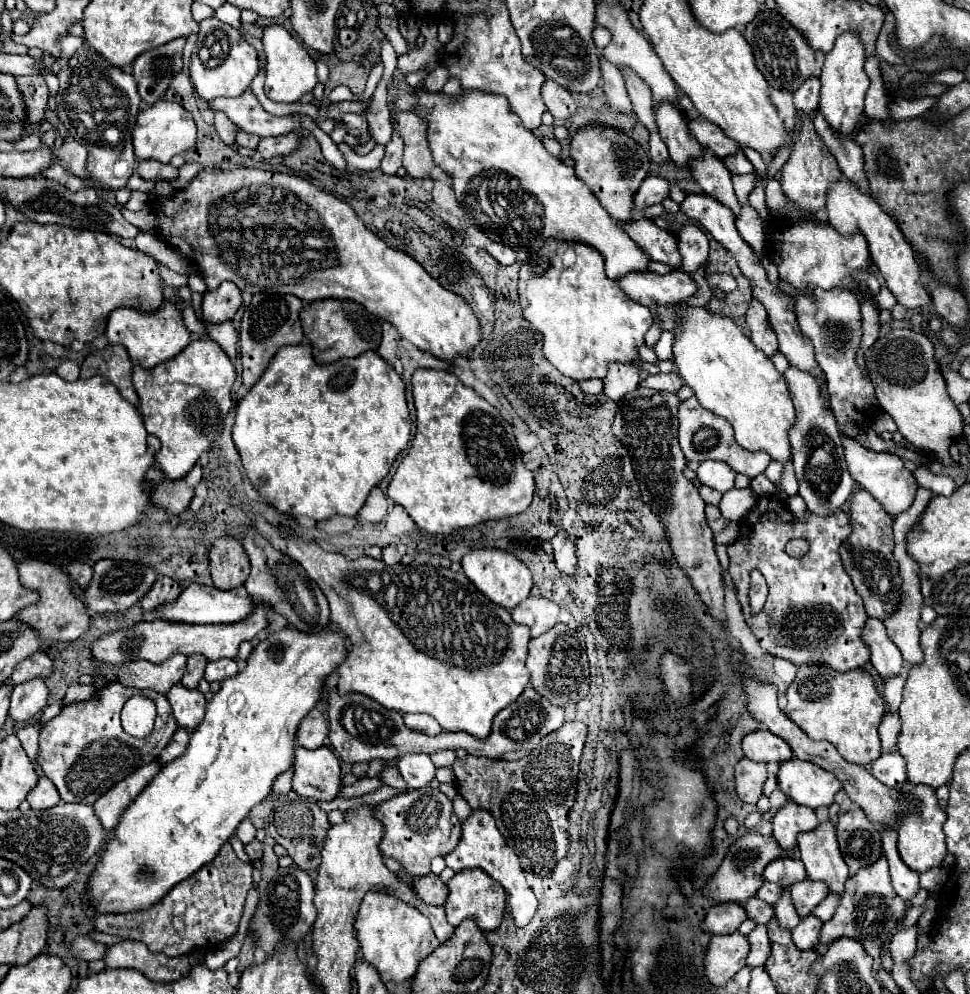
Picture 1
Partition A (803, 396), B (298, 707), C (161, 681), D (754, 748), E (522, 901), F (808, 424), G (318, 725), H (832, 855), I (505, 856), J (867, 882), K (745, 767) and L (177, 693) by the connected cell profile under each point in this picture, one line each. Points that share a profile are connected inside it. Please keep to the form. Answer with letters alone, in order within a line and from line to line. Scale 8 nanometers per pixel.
A F
B
C
D
E I
G
H
J
K
L

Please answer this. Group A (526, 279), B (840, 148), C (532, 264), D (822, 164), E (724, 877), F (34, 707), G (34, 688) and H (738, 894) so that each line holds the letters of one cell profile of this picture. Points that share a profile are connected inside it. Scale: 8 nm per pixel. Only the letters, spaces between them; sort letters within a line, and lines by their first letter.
A C
B
D
E H
F G

